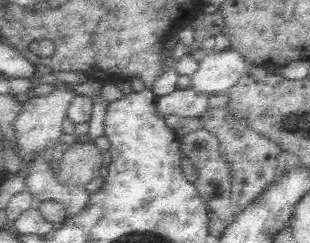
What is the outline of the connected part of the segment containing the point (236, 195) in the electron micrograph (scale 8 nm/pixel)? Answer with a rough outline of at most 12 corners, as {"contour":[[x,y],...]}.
{"contour":[[208,108],[204,129],[231,162],[240,210],[278,174],[277,145]]}

